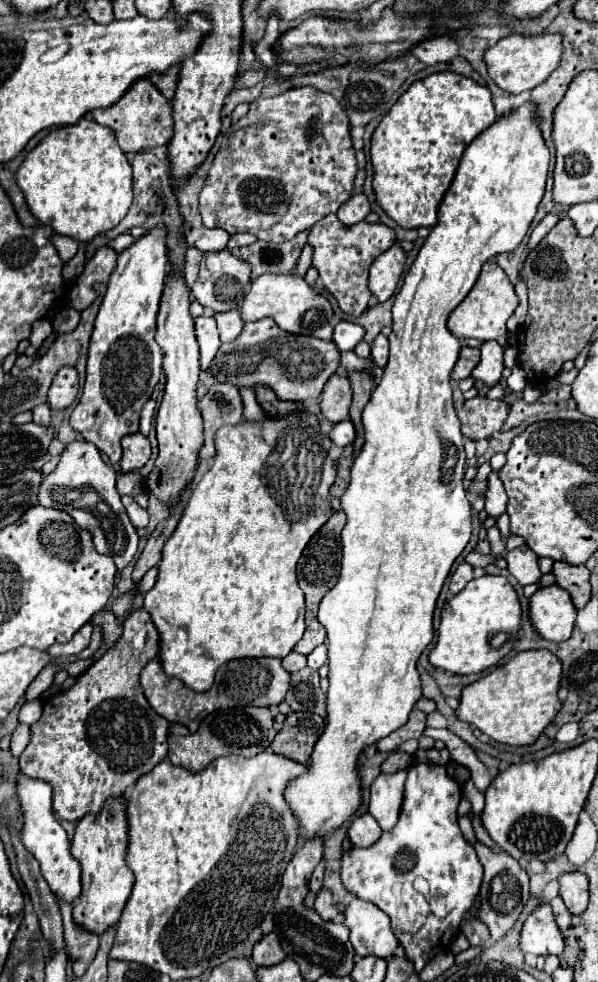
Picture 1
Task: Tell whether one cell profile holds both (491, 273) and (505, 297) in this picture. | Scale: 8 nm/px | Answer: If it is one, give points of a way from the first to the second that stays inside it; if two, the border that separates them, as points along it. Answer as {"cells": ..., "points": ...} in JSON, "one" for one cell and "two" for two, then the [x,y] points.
{"cells":"one","points":[[495,285]]}

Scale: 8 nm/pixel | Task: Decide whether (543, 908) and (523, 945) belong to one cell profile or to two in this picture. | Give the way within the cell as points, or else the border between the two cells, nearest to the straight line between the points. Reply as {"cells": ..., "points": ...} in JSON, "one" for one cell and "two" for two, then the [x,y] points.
{"cells":"one","points":[[542,925]]}

